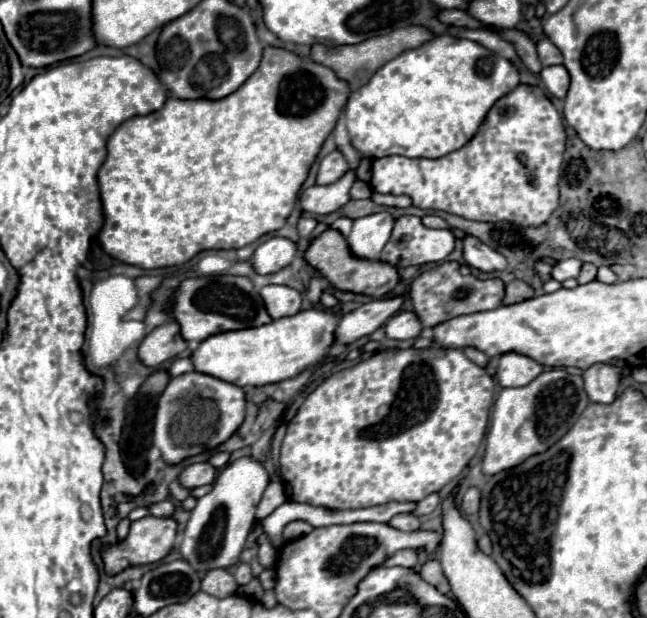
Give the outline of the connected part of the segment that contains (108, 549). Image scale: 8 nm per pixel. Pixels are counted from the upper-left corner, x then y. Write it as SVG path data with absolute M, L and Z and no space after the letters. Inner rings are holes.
M146 516L142 520L132 522L130 532L124 540L120 540L116 544L102 544L100 554L102 554L104 570L108 576L116 576L130 566L144 566L144 564L158 562L174 548L174 542L176 542L176 522L172 518Z

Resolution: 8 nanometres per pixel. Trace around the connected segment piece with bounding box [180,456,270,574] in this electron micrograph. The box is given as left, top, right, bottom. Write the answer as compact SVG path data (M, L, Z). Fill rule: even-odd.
M244 456L226 464L212 486L212 490L196 502L194 514L190 514L188 526L184 530L180 552L188 564L200 574L214 568L228 568L240 560L246 536L254 526L256 506L270 482L270 474L258 460Z

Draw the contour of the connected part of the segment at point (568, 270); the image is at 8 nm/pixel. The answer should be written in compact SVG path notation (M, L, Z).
M570 258L570 260L562 260L562 262L556 262L552 266L552 278L558 280L558 282L564 282L568 278L578 278L578 272L580 272L580 266L582 262L576 260L576 258Z

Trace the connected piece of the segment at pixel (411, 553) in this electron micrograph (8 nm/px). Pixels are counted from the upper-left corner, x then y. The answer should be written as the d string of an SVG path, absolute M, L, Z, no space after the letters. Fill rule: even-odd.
M400 550L394 556L386 558L380 566L390 568L390 566L402 566L402 568L414 568L418 564L418 552L416 550Z

